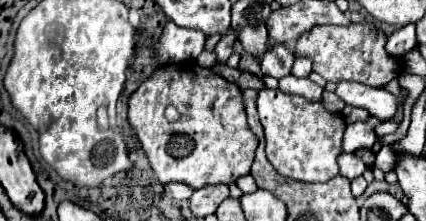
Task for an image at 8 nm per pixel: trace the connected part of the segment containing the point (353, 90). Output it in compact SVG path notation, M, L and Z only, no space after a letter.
M339 82L335 94L349 106L359 106L369 112L369 116L381 122L391 120L397 112L397 98L385 88L371 88L359 82Z

